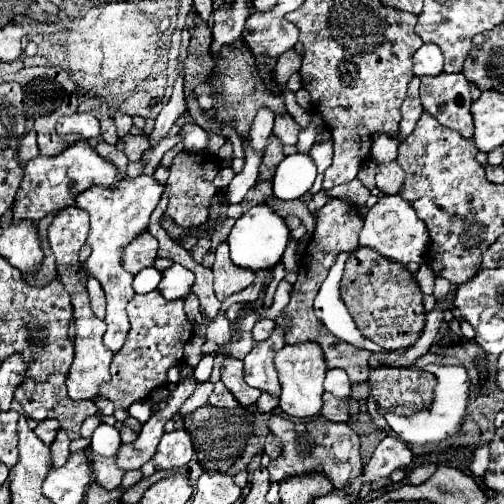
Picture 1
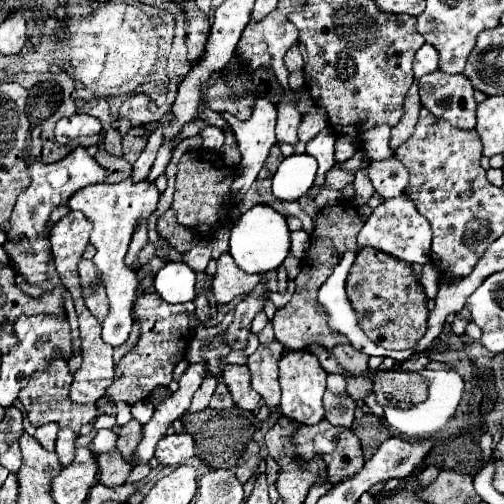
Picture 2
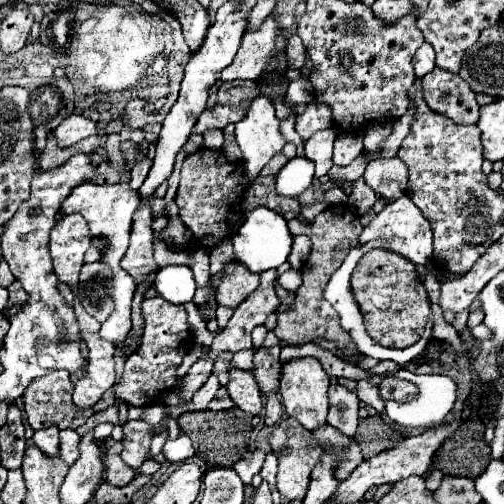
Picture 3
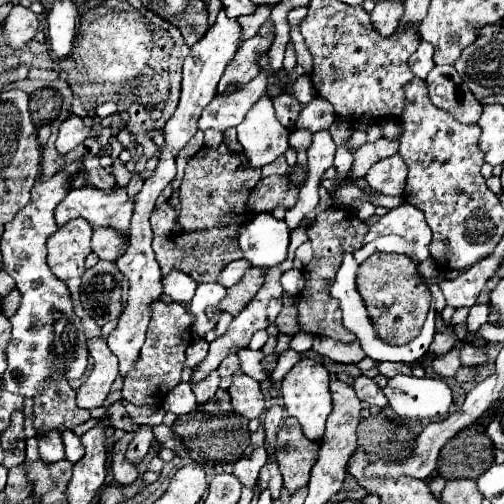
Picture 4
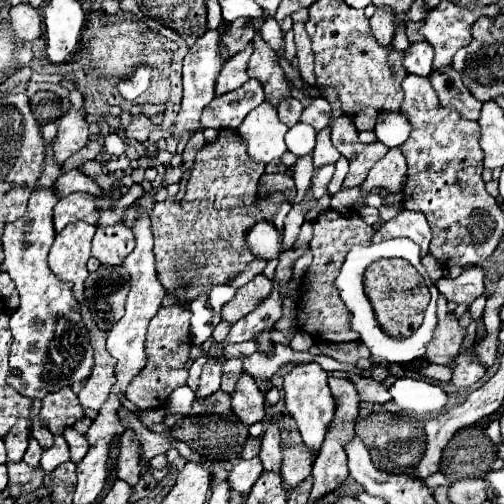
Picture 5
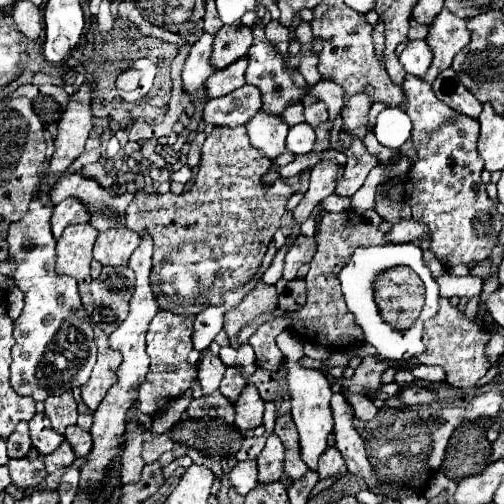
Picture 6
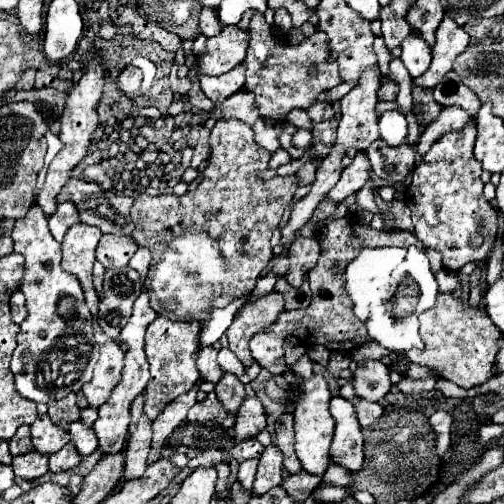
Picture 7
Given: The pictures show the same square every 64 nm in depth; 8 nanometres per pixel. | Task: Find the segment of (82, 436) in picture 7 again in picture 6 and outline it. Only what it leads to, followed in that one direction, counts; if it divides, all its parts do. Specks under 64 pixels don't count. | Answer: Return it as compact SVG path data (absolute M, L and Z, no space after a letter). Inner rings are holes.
M68 426L66 432L64 432L64 436L66 436L66 440L70 442L76 458L84 458L84 456L90 452L90 448L92 448L92 438L90 438L88 432L80 430L78 426Z

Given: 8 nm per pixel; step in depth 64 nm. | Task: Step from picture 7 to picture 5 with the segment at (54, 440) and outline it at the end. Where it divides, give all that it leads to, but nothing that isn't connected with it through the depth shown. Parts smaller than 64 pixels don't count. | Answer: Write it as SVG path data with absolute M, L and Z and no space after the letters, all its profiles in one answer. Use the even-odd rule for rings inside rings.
M34 418L34 422L32 422L32 436L40 442L42 448L52 446L52 434L50 434L50 430L42 424L40 418Z

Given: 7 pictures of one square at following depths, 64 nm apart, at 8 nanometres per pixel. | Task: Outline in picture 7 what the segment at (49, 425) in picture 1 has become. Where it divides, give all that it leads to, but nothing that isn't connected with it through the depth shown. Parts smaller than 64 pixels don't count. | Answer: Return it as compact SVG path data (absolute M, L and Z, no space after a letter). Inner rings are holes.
M68 442L60 452L52 454L52 456L48 458L48 468L50 468L50 472L70 470L70 468L74 468L74 466L80 462L80 458L82 458L82 456L76 452L74 444Z

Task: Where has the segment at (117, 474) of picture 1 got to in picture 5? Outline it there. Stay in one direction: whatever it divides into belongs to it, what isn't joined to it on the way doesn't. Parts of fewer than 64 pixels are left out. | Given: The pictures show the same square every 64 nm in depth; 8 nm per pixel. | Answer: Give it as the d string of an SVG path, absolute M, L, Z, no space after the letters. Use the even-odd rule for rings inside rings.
M126 430L120 436L118 460L116 460L118 478L134 486L140 480L140 458L138 458L138 440L132 430Z

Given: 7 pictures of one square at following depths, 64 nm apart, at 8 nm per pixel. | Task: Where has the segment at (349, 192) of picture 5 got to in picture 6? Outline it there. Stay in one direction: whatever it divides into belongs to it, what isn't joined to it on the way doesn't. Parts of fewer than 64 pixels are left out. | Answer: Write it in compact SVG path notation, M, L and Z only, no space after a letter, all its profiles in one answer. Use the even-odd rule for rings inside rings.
M332 194L330 198L322 200L322 210L324 212L342 212L342 210L348 210L348 208L350 208L350 196Z

